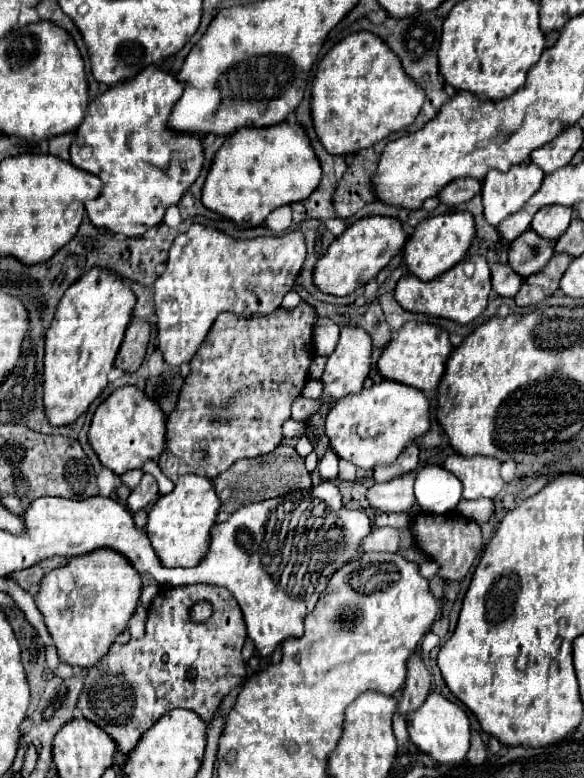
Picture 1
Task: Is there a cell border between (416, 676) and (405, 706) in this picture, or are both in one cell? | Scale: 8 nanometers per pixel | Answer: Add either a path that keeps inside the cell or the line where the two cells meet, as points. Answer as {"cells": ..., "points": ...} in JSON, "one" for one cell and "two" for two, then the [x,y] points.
{"cells":"one","points":[[406,695]]}

